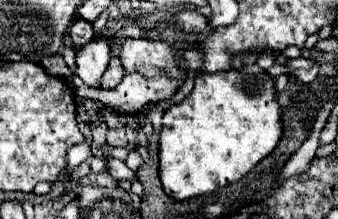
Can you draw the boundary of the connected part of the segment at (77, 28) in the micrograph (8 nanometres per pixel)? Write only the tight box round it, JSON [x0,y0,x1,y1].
[70,22,94,50]

